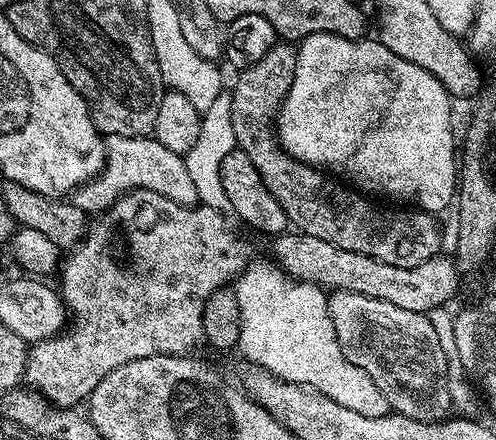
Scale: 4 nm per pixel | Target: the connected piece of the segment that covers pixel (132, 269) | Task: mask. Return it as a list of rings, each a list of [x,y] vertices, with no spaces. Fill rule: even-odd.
[[[131,191],[128,195],[116,199],[110,207],[105,208],[103,213],[94,218],[97,219],[94,223],[92,220],[88,224],[84,239],[64,256],[59,267],[59,276],[61,275],[59,294],[71,316],[71,325],[66,326],[61,334],[54,335],[52,339],[38,339],[28,348],[24,382],[32,390],[44,396],[52,406],[76,408],[88,400],[95,385],[99,385],[99,381],[103,381],[103,377],[107,377],[107,373],[119,369],[119,365],[127,365],[127,361],[135,361],[139,357],[151,357],[152,355],[185,355],[192,352],[189,350],[197,342],[200,344],[203,339],[203,305],[207,301],[207,297],[211,297],[211,293],[215,293],[221,287],[232,284],[237,276],[245,270],[251,259],[248,241],[240,239],[236,229],[225,218],[226,216],[222,212],[210,207],[200,205],[184,207],[154,191]]]

